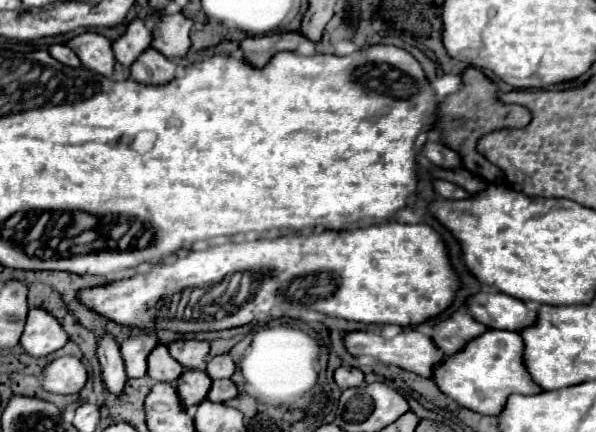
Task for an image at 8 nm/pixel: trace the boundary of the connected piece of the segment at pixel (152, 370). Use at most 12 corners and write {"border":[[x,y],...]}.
{"border":[[158,344],[148,356],[148,374],[160,382],[180,378],[184,368]]}

